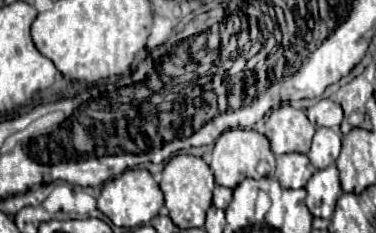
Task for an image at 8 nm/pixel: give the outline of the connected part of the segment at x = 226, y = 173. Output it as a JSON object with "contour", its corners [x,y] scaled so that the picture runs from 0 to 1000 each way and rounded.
{"contour":[[[628,549],[596,567],[564,644],[564,687],[559,721],[574,755],[574,790],[601,798],[601,807],[628,807],[638,798],[654,764],[702,764],[702,755],[729,755],[729,661],[718,644],[718,618],[707,584],[686,575],[681,558],[660,549]]]}

